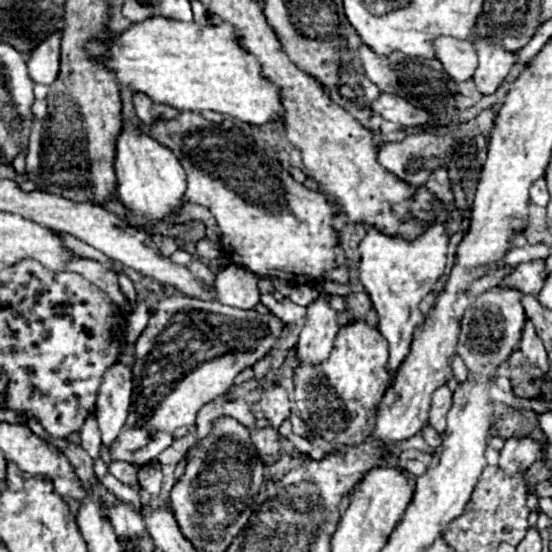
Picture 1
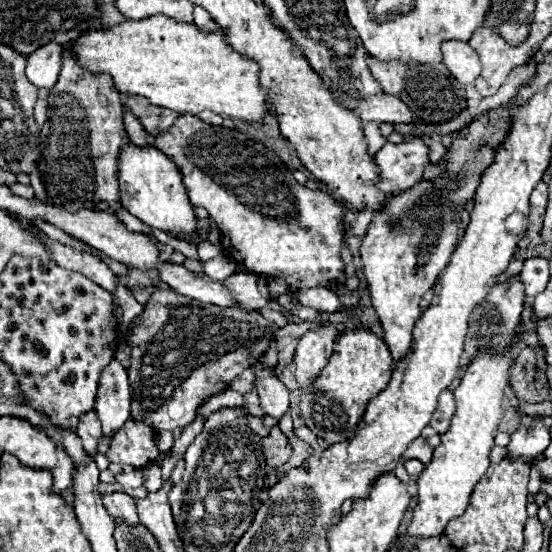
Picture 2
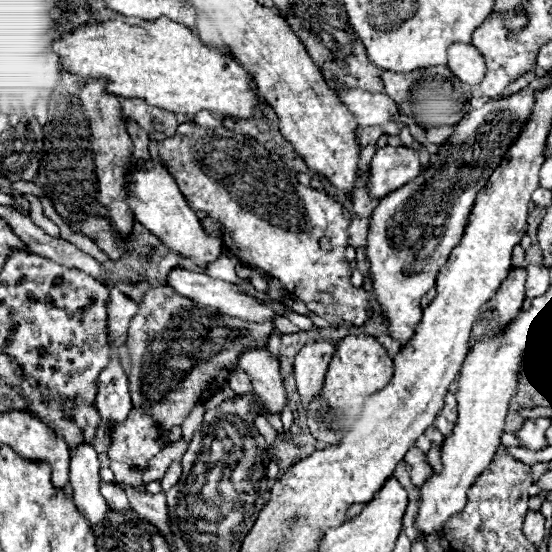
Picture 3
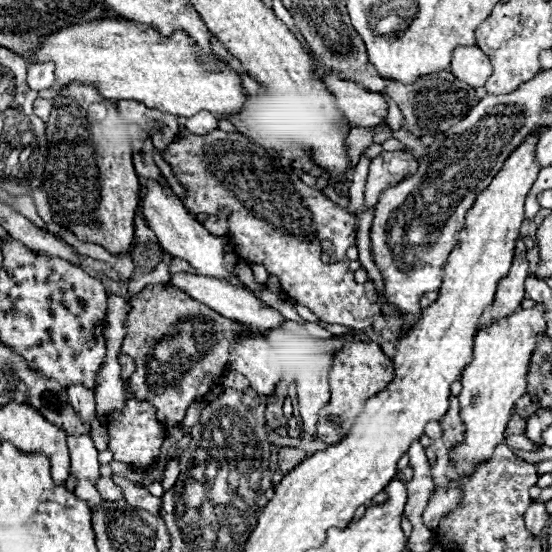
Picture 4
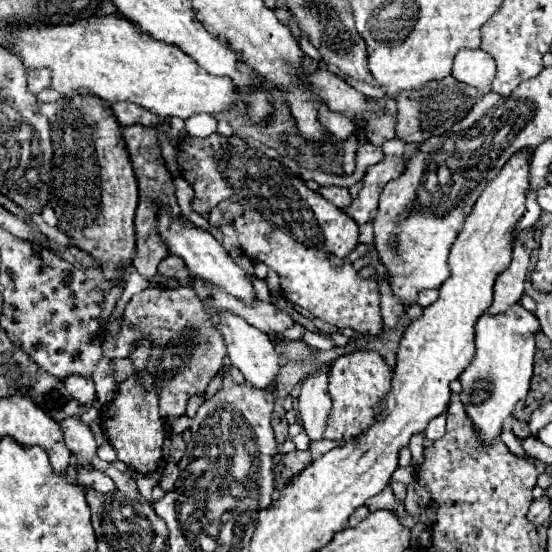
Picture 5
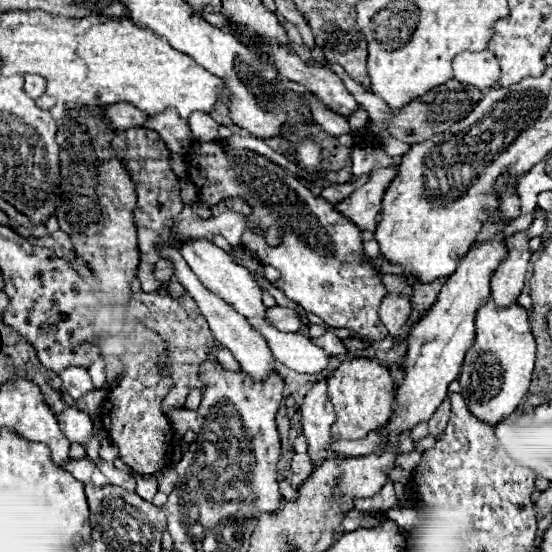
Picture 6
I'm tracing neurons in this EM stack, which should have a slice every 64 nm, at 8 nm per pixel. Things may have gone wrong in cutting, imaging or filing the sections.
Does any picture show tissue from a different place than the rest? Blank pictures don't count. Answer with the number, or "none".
none

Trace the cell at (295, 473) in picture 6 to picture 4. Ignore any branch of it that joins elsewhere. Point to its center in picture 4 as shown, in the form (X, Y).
(289, 458)

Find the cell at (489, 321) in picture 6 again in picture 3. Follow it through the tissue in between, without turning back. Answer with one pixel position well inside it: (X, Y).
(489, 379)

